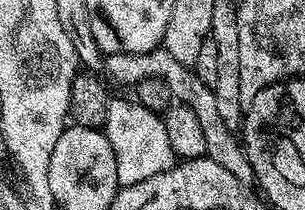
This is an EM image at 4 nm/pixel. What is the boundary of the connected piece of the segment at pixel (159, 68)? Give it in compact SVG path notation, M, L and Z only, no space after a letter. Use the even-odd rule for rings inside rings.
M160 47L148 53L106 54L101 67L103 71L107 71L108 78L106 77L106 80L108 82L116 81L117 84L127 85L127 87L134 87L137 83L141 83L141 79L146 77L149 79L161 79L165 83L165 87L169 87L172 98L178 104L190 107L197 115L203 134L205 134L206 156L213 159L213 163L221 163L221 167L225 167L225 171L237 175L239 181L250 182L254 178L255 172L249 163L247 152L243 149L242 140L239 140L236 134L231 133L221 120L221 115L217 111L214 88L201 83L201 79L197 79L192 66L177 63L177 59L173 59L173 55L169 55L167 49Z

